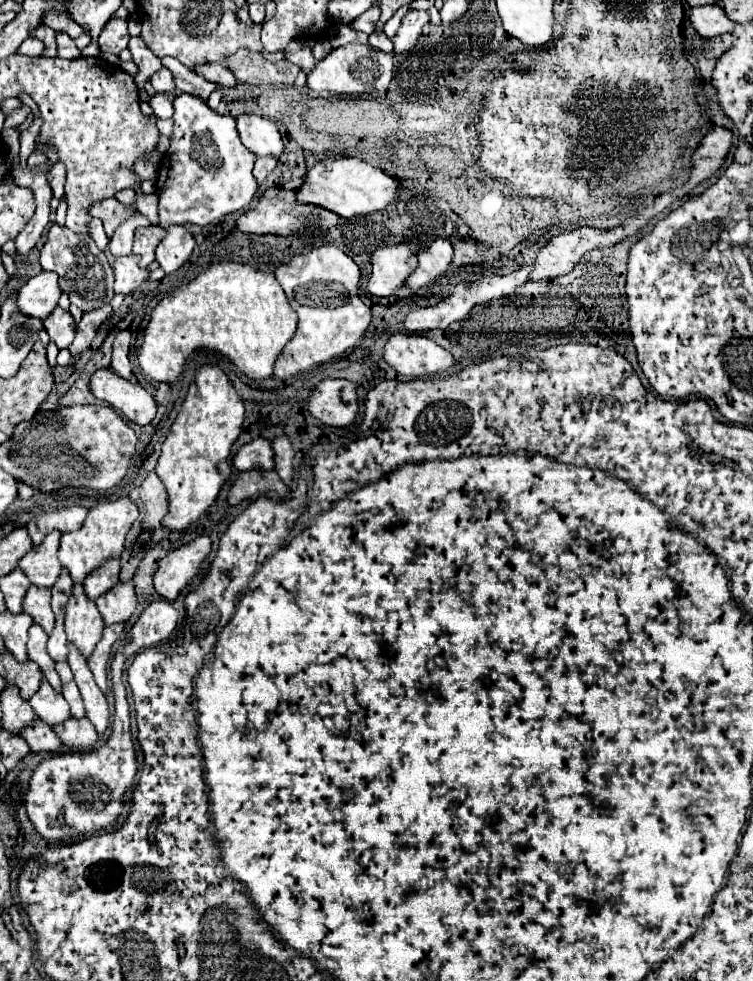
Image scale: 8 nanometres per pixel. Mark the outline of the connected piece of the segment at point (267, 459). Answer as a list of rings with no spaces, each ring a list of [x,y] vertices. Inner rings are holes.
[[[254,439],[246,445],[242,445],[240,451],[234,455],[234,465],[240,471],[252,471],[252,469],[270,471],[270,469],[274,469],[272,443],[268,439]]]

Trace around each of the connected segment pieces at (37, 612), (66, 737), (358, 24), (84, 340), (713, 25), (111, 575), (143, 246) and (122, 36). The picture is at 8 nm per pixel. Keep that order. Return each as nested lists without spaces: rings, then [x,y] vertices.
[[[30,587],[28,595],[24,597],[24,611],[38,623],[46,635],[54,629],[54,613],[50,607],[50,589]]]
[[[70,717],[52,729],[60,737],[60,741],[70,749],[92,749],[98,743],[98,733],[86,717],[84,719]]]
[[[372,5],[364,15],[356,17],[350,25],[352,25],[354,31],[364,31],[364,33],[370,35],[374,31],[374,23],[378,21],[378,17],[380,17],[380,7],[378,5]]]
[[[104,305],[104,307],[98,307],[96,311],[84,313],[82,321],[76,327],[76,339],[72,341],[72,347],[70,347],[72,355],[80,355],[82,351],[86,351],[90,347],[90,343],[96,337],[100,325],[110,317],[110,313],[112,313],[110,305]]]
[[[706,5],[696,7],[690,13],[690,21],[696,27],[696,33],[710,39],[722,33],[730,33],[734,29],[734,21],[726,17],[726,11],[720,5]]]
[[[112,559],[112,563],[104,563],[100,571],[94,571],[94,575],[88,575],[84,581],[84,593],[90,601],[96,601],[100,595],[108,593],[118,583],[120,573],[120,559]]]
[[[148,225],[148,227],[136,229],[132,253],[138,253],[142,257],[140,263],[144,267],[148,267],[154,261],[154,249],[164,239],[164,235],[166,235],[166,229],[160,227],[160,225],[156,225],[156,227],[154,225]]]
[[[110,19],[98,37],[100,51],[118,55],[122,49],[128,47],[128,39],[130,39],[130,33],[126,27],[126,19]]]

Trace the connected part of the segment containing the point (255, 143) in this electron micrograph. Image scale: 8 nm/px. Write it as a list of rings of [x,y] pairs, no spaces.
[[[240,115],[236,119],[236,125],[244,147],[254,155],[278,159],[284,153],[284,143],[274,121],[260,115]]]

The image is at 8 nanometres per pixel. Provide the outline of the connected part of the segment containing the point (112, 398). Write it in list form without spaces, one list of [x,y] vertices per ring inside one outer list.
[[[98,369],[90,381],[92,393],[110,403],[114,409],[124,411],[124,415],[136,425],[152,423],[156,415],[154,397],[138,383],[120,379],[114,371]]]

